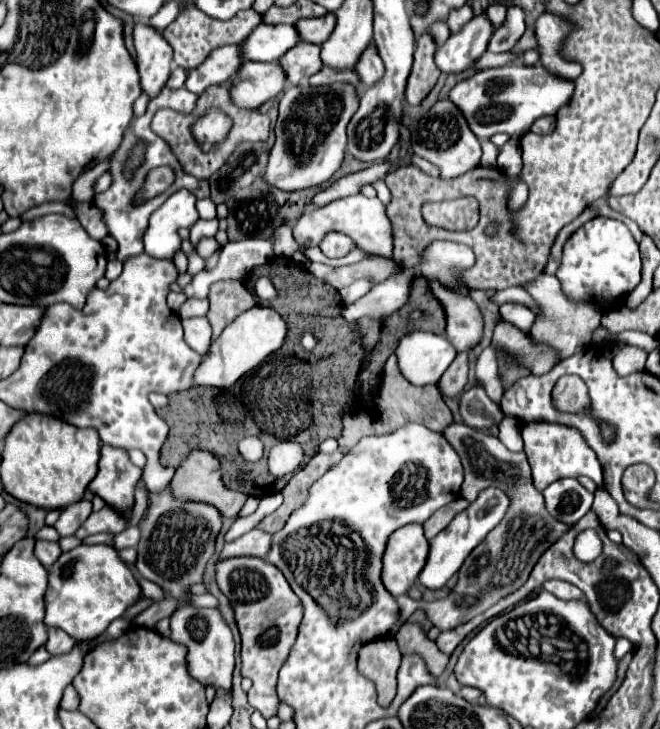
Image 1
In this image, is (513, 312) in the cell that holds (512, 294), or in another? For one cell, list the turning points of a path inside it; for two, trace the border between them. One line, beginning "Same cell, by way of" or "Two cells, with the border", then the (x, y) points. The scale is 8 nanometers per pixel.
Two cells, with the border (499, 308), (506, 303), (521, 303), (525, 307), (529, 307), (536, 316)

